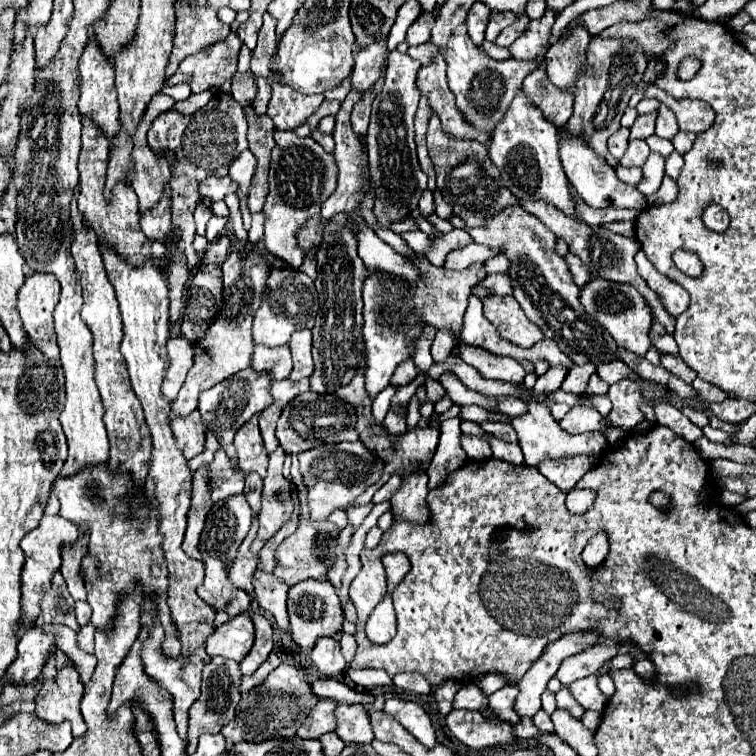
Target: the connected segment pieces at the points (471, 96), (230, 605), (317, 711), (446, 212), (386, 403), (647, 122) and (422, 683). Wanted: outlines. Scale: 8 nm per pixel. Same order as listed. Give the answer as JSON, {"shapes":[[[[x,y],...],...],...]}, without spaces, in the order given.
{"shapes":[[[[462,24],[452,32],[444,58],[448,62],[448,86],[456,96],[456,106],[462,112],[464,120],[472,124],[480,132],[492,134],[494,128],[502,122],[508,106],[518,94],[522,80],[536,68],[536,62],[520,62],[520,60],[492,60],[480,52],[480,48],[466,34],[466,26]]],[[[234,494],[230,498],[226,498],[224,502],[214,502],[208,516],[206,516],[206,524],[200,536],[200,552],[202,552],[202,560],[206,566],[206,576],[202,586],[198,588],[198,594],[204,598],[204,602],[212,604],[216,610],[226,610],[232,616],[248,610],[250,606],[250,594],[242,588],[236,588],[230,578],[228,578],[228,570],[232,566],[232,560],[236,558],[238,546],[244,540],[244,536],[248,534],[252,524],[252,510],[244,498],[244,494]]],[[[320,698],[316,706],[310,708],[308,716],[304,718],[302,726],[298,728],[296,736],[298,738],[320,738],[326,732],[336,730],[336,720],[334,720],[334,708],[336,702],[330,698]]],[[[436,190],[436,194],[434,194],[434,204],[435,204],[435,213],[443,218],[448,219],[452,214],[452,206],[448,206],[448,202],[444,202],[442,200],[442,196],[440,196],[440,192]]],[[[390,384],[390,386],[386,386],[386,388],[374,398],[372,414],[374,414],[374,418],[378,418],[378,422],[384,420],[388,408],[390,408],[390,402],[392,402],[392,398],[394,398],[396,392],[398,392],[398,386],[392,386],[392,384]]],[[[656,112],[646,114],[646,116],[638,116],[630,128],[630,140],[636,140],[636,138],[644,140],[644,138],[652,136],[654,134],[654,122],[656,122]]],[[[396,674],[392,680],[394,680],[394,686],[398,686],[402,690],[410,690],[410,692],[418,692],[418,694],[430,692],[428,682],[420,674]]]]}

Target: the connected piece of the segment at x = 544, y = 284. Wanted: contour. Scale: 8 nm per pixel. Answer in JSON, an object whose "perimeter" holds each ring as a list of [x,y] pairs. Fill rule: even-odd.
{"perimeter":[[[508,206],[504,212],[490,218],[486,226],[470,228],[468,232],[478,244],[504,248],[504,256],[510,260],[510,282],[514,288],[512,296],[518,300],[526,316],[542,328],[544,336],[554,340],[560,350],[574,360],[574,364],[602,364],[614,360],[614,352],[618,348],[616,342],[584,312],[578,300],[578,286],[574,284],[564,260],[554,252],[558,238],[552,236],[540,220],[520,206]]]}

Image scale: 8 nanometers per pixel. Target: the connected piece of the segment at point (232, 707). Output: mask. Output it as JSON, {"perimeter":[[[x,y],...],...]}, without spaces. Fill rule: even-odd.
{"perimeter":[[[214,656],[202,672],[202,692],[200,698],[192,704],[190,708],[190,728],[188,728],[188,754],[196,750],[198,738],[202,734],[218,734],[232,718],[236,712],[236,706],[240,702],[240,668],[238,662],[234,660],[224,660],[220,656]]]}

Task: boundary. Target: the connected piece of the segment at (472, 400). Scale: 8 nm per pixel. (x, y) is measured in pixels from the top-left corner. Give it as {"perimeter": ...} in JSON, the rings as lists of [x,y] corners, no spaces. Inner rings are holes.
{"perimeter":[[[453,373],[442,374],[438,382],[440,382],[446,390],[454,404],[462,407],[475,404],[487,410],[498,410],[498,400],[496,400],[496,396],[485,396],[468,389]]]}

